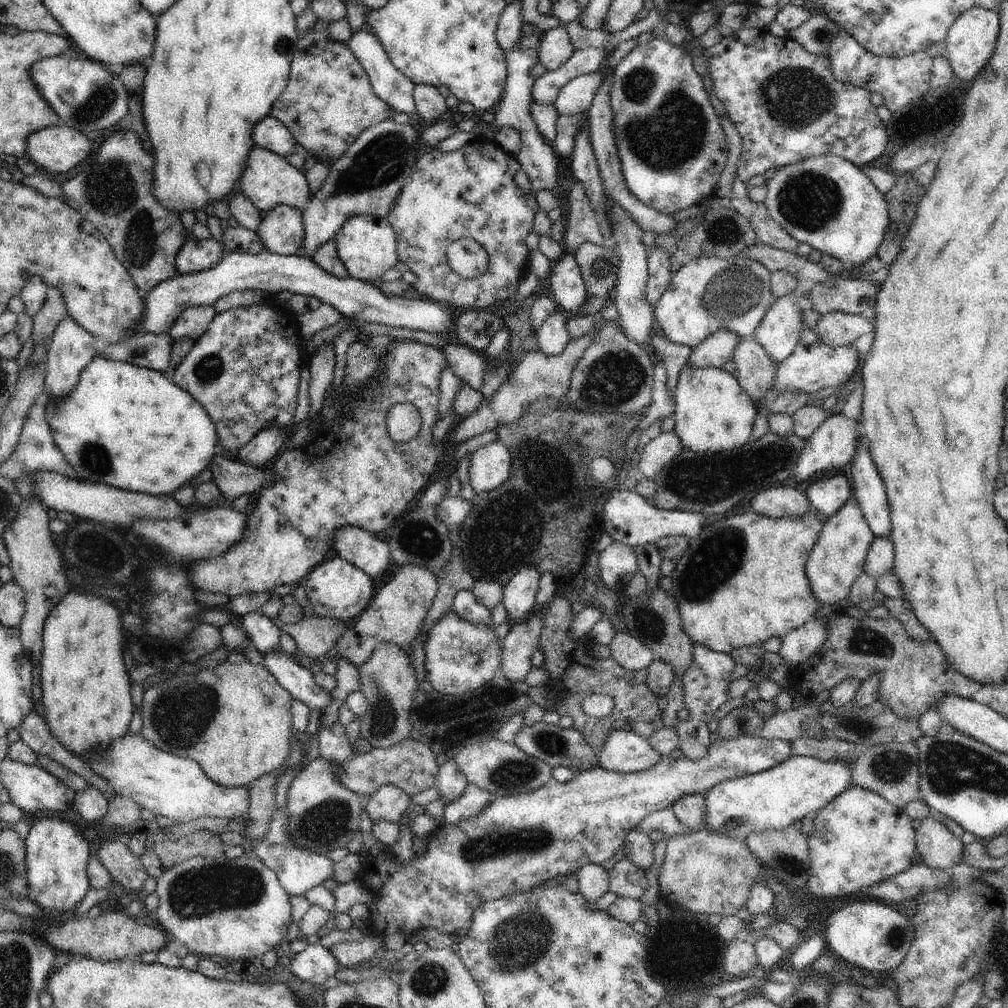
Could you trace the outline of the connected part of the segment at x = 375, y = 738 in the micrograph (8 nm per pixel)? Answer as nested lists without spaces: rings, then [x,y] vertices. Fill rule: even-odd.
[[[380,643],[359,668],[359,683],[360,692],[368,704],[367,711],[360,717],[360,738],[367,740],[374,749],[379,749],[390,748],[409,737],[412,725],[408,714],[419,689],[410,655],[397,644]]]

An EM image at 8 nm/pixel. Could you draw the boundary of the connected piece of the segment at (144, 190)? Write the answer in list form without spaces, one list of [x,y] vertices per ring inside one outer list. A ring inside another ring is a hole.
[[[117,130],[102,142],[96,153],[79,164],[83,167],[80,174],[61,184],[60,196],[107,238],[114,254],[144,295],[157,284],[178,276],[176,255],[190,238],[179,212],[166,208],[152,192],[154,164],[154,154],[142,148],[136,132]]]

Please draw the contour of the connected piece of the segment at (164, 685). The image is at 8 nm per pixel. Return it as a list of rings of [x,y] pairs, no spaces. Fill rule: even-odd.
[[[226,661],[213,668],[196,671],[191,675],[174,675],[173,677],[168,678],[166,682],[158,682],[158,684],[150,686],[150,688],[144,692],[144,700],[142,700],[144,724],[142,725],[141,733],[160,750],[169,752],[173,755],[178,755],[179,757],[190,757],[191,759],[194,759],[200,765],[204,774],[206,774],[207,777],[210,777],[210,780],[213,780],[216,784],[221,784],[225,787],[238,788],[249,786],[263,774],[280,768],[280,766],[284,764],[284,760],[286,760],[288,754],[290,754],[290,737],[293,735],[290,703],[293,699],[293,696],[277,683],[274,675],[264,665],[260,663],[251,663],[250,661],[243,661],[238,664],[231,664]]]

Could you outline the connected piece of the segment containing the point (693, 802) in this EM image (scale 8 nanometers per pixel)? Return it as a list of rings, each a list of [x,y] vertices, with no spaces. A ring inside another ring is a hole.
[[[703,793],[683,796],[671,809],[682,826],[688,831],[720,833],[715,832],[714,829],[708,830],[707,804]]]

